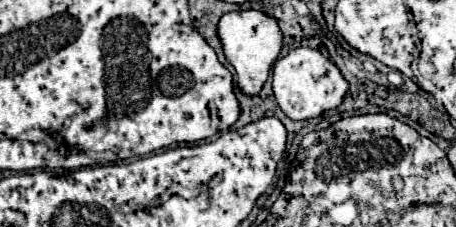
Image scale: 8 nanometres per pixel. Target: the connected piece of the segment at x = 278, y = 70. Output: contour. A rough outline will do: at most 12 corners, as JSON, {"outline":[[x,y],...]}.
{"outline":[[311,47],[273,65],[289,119],[341,105],[349,83]]}

